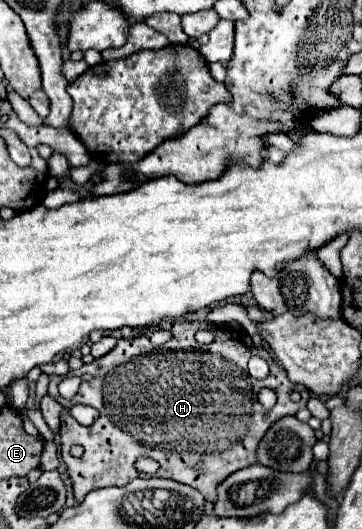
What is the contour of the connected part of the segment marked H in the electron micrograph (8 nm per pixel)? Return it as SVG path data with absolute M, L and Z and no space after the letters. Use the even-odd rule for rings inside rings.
M172 319L172 321L162 321L160 327L146 329L142 335L138 335L130 341L118 339L116 347L108 355L94 359L90 365L80 367L76 373L74 371L68 373L68 375L76 375L76 377L90 373L96 377L92 381L82 381L80 391L70 401L58 395L58 383L62 381L62 377L58 377L58 375L50 377L50 395L64 407L64 411L60 415L60 421L64 423L64 428L60 429L60 449L62 460L66 464L70 479L72 479L74 497L78 503L82 503L84 497L94 489L124 487L132 479L140 477L140 473L134 469L134 463L142 455L156 459L160 463L160 471L156 473L156 477L168 477L168 479L186 483L186 485L198 489L206 497L206 501L214 501L216 487L218 487L218 483L222 483L222 479L226 479L228 475L232 475L234 471L238 471L242 467L250 467L256 463L258 443L262 441L262 435L272 427L272 423L276 423L278 419L282 419L286 415L294 415L300 407L306 405L310 391L302 385L290 383L286 377L286 371L270 357L270 353L262 347L252 345L250 335L244 333L244 337L242 335L234 337L232 333L226 333L226 327L216 327L216 341L210 345L200 345L194 339L194 333L198 329L212 329L212 327L206 321L186 323L186 321ZM156 329L170 331L172 339L160 347L154 347L150 343L150 333L154 333ZM252 355L260 355L270 365L270 375L262 381L250 377L250 373L246 369L248 359ZM262 387L268 387L278 395L278 401L270 411L266 411L258 403L258 391ZM294 391L302 393L300 403L294 403L290 399L290 393L294 393ZM78 403L98 409L100 415L90 427L82 427L68 413L68 409ZM74 443L84 447L84 455L80 459L74 459L70 455L70 447Z

